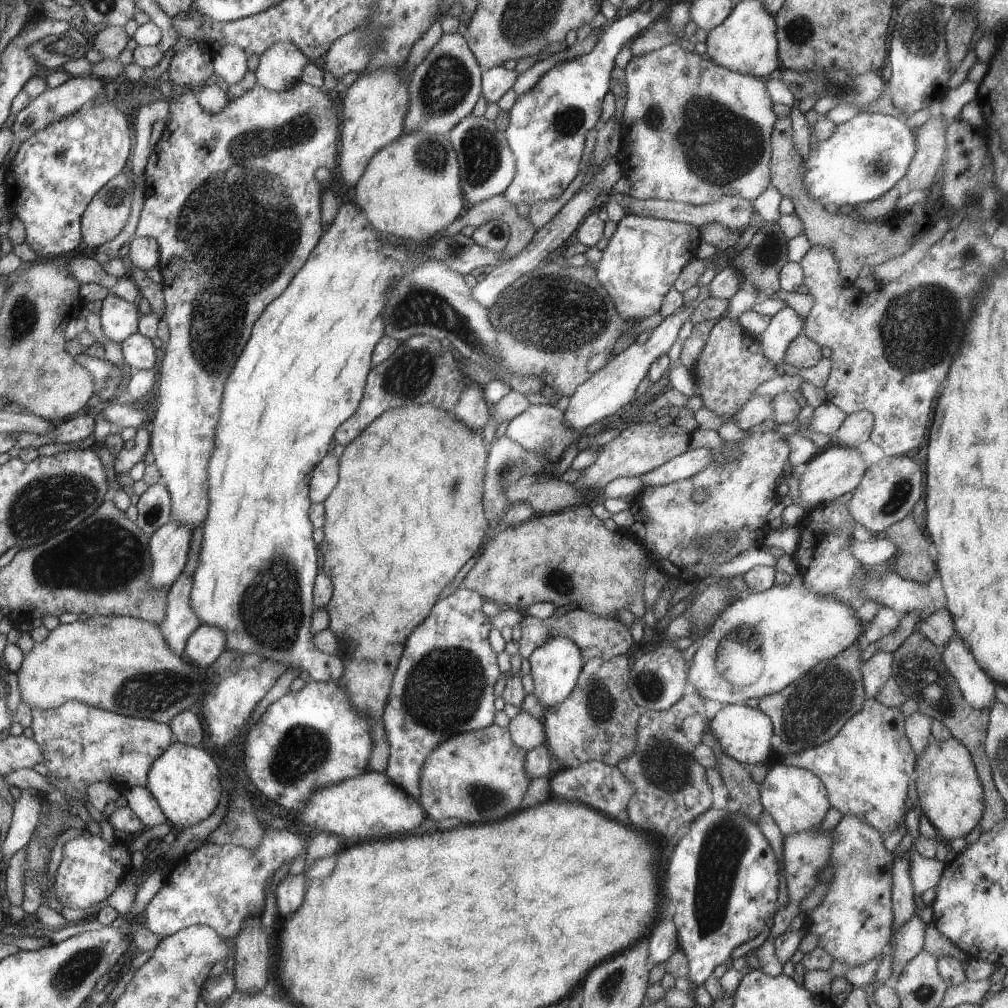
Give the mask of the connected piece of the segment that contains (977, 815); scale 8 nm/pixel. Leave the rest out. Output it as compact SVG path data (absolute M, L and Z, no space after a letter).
M954 737L947 741L932 740L917 758L916 770L918 776L912 788L916 806L928 817L938 835L952 841L965 838L974 828L979 828L985 807L984 787L964 744Z

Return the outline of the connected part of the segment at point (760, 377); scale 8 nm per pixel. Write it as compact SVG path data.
M726 316L714 323L713 330L710 331L709 338L706 341L706 346L702 349L693 370L689 371L695 378L693 380L694 388L696 388L697 396L702 399L702 408L708 409L718 416L730 418L733 418L739 409L754 396L754 391L760 384L778 376L776 367L764 354L758 339L745 327L742 327L738 322L732 322Z

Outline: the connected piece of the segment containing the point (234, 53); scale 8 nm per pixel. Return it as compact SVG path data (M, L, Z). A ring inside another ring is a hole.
M228 43L222 46L214 57L216 78L222 78L229 86L240 82L249 71L247 57L247 54L236 44Z

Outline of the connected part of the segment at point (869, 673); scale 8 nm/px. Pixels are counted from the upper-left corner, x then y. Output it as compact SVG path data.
M880 651L862 664L861 671L867 698L873 698L881 691L891 677L893 662L892 652Z

